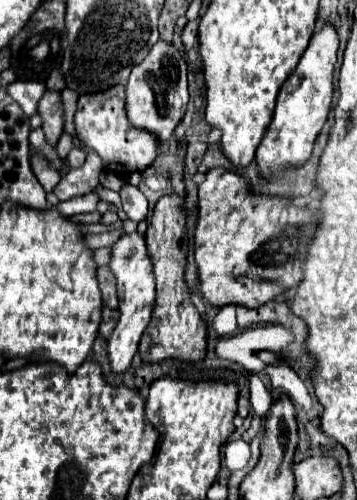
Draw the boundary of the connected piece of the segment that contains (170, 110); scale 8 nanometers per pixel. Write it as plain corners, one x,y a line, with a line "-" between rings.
158,40
142,64
132,68
128,90
126,90
126,110
134,126
146,128
162,140
162,148
168,138
174,134
176,124
182,120
188,104
188,82
186,82
186,60
180,58
180,52
174,44

